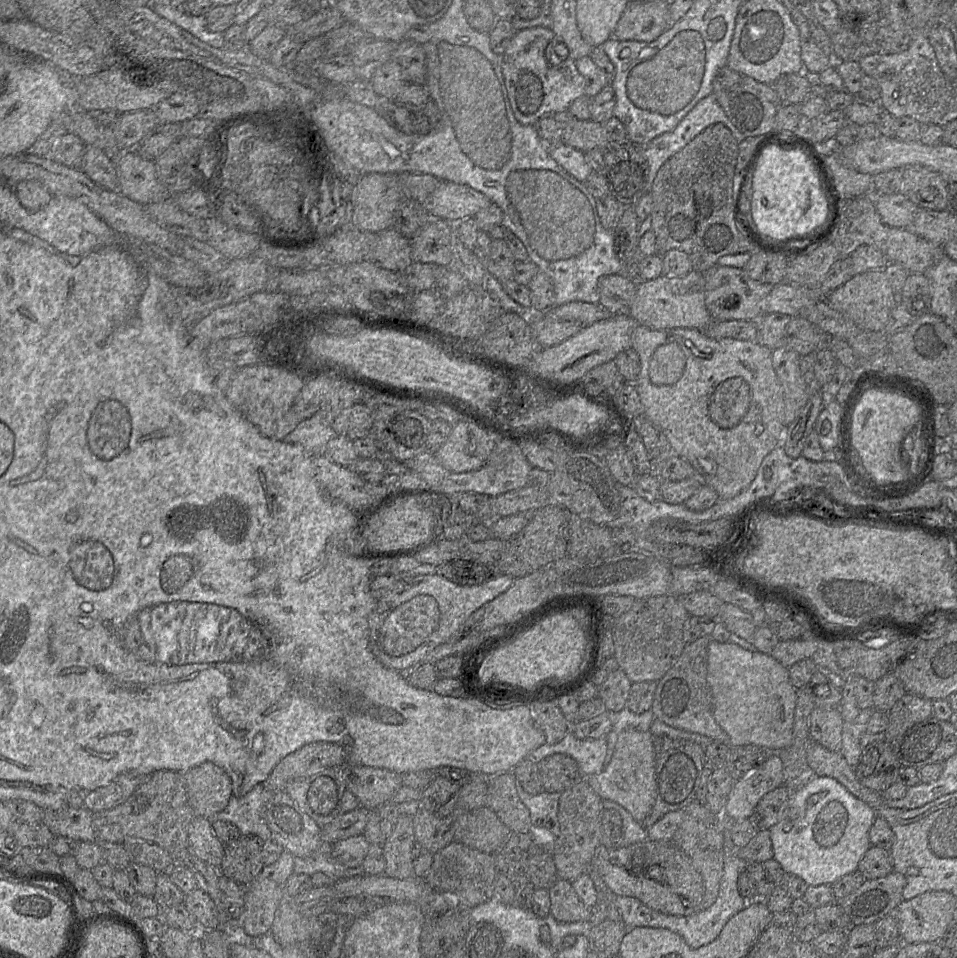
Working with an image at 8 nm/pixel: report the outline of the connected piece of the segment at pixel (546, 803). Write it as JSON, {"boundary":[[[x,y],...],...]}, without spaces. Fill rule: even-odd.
{"boundary":[[[516,781],[516,790],[521,802],[527,807],[532,826],[549,830],[555,837],[559,832],[558,802],[561,793],[542,792],[530,795]]]}

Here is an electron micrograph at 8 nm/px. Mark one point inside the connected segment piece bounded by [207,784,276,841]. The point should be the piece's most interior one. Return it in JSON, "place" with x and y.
{"place":[247,813]}

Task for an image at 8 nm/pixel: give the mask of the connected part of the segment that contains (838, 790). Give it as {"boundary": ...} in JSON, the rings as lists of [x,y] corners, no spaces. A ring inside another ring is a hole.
{"boundary":[[[810,773],[798,778],[806,778],[807,781],[791,793],[781,819],[769,828],[773,858],[781,865],[785,874],[798,876],[808,885],[831,885],[840,877],[857,871],[861,857],[871,846],[868,834],[876,813],[833,778]]]}

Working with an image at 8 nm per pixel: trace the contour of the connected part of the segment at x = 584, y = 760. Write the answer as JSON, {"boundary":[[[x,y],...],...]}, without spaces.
{"boundary":[[[566,734],[556,744],[544,743],[527,758],[539,762],[546,756],[554,753],[565,753],[571,756],[578,764],[581,778],[599,774],[604,769],[604,760],[607,754],[606,737],[597,739],[580,739],[574,734]]]}

